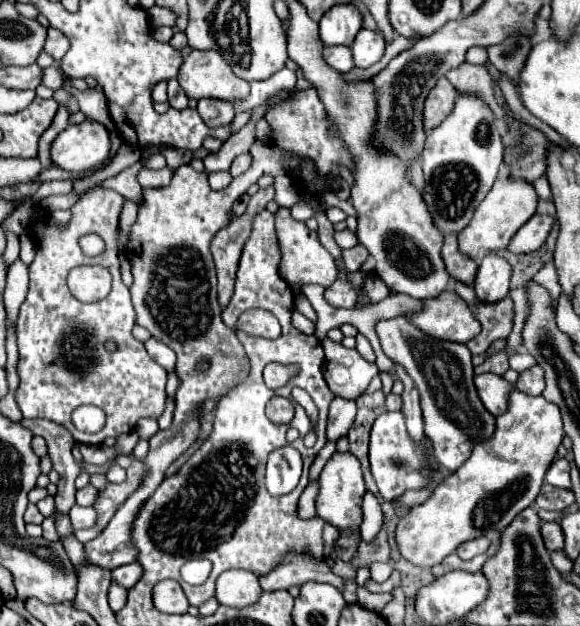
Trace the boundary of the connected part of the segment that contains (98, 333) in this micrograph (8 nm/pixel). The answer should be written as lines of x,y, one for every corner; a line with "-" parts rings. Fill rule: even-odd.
94,188
92,194
84,194
74,206
72,206
72,220
66,228
47,228
44,224
46,211
43,210
43,220
36,222
32,228
40,236
38,238
38,252
34,262
30,264
30,286
28,286
28,296
20,308
18,324
16,324
16,336
18,336
18,376
20,376
20,386
16,392
18,406
22,410
24,418
46,418
52,420
60,426
64,426
76,442
82,444
102,444
106,436
120,436
126,432
132,432
136,428
136,422
140,418
154,418
158,420
162,410
166,408
166,376
168,372
158,366
146,352
144,344
132,336
132,326
134,326
134,308
130,302
130,292
122,282
120,276
120,260
118,260
118,234
120,234
120,212
124,206
124,196
118,194
116,190
104,190
104,188
-
96,232
100,238
106,242
104,254
96,258
88,258
82,254
78,246
78,238
82,234
-
80,264
100,264
106,266
112,274
112,290
108,298
98,300
98,302
80,302
74,298
66,286
66,276
70,268
80,266
-
106,342
114,342
116,350
110,352
106,348
-
92,404
104,410
106,414
106,426
98,434
86,434
78,432
76,426
72,424
70,416
74,408

